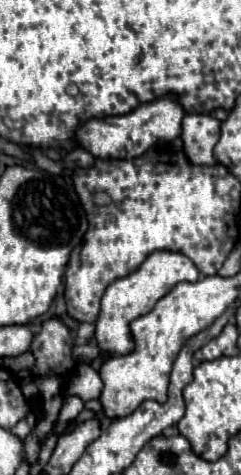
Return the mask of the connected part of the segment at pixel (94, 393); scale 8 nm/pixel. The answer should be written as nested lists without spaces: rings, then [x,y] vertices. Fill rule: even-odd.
[[[80,363],[76,367],[74,377],[68,383],[68,395],[78,395],[82,401],[98,399],[102,393],[102,381],[98,371],[94,371],[90,365]]]

